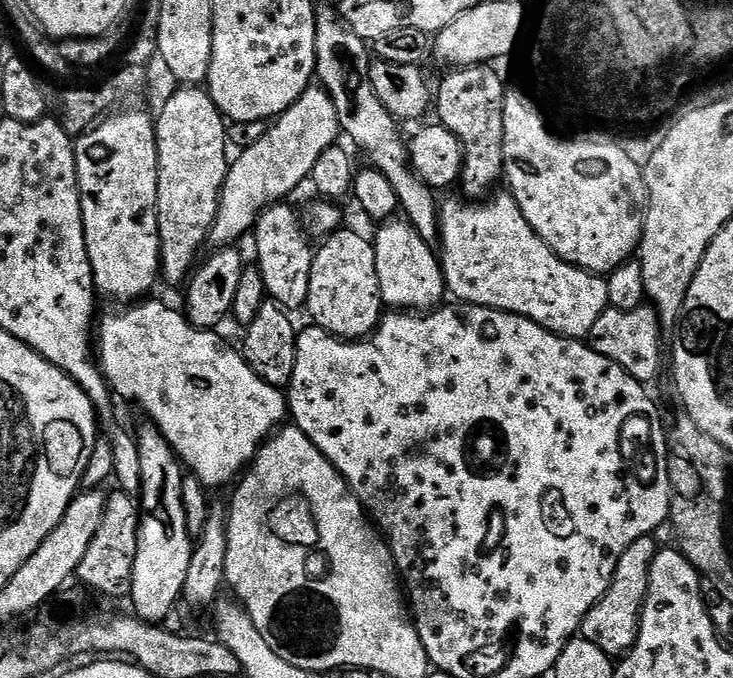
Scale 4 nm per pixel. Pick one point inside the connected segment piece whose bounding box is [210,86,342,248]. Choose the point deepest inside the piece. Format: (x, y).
(272, 167)

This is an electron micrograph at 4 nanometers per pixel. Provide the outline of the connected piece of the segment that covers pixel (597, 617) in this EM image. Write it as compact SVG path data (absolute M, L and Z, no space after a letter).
M652 536L638 538L638 542L634 542L634 546L630 546L626 554L622 554L622 558L618 558L612 584L604 597L590 609L584 621L580 623L579 635L594 642L594 646L598 646L598 650L602 650L607 656L623 657L636 645L640 615L644 609L644 599L650 582L650 562L654 562L658 551L658 544L654 541Z

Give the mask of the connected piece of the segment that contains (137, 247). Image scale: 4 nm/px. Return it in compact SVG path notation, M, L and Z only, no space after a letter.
M120 112L109 120L104 120L100 125L89 127L75 141L76 145L76 169L78 170L78 186L80 187L80 201L82 202L82 222L86 234L86 250L90 254L90 266L94 274L96 291L101 297L109 296L112 300L124 300L120 302L136 302L147 297L148 292L155 286L156 280L161 279L160 270L160 231L158 230L158 214L156 203L158 202L158 150L156 149L156 125L153 113L148 112Z

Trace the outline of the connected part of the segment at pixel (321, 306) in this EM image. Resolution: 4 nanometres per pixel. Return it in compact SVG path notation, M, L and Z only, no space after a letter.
M344 231L331 233L321 243L325 244L315 249L306 312L323 332L340 340L362 340L376 331L386 305L378 286L375 243L360 232Z

